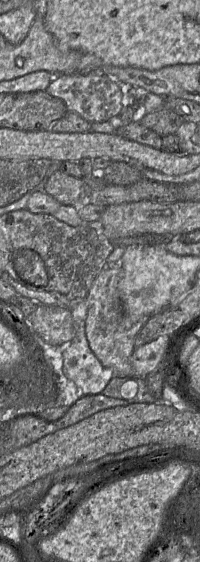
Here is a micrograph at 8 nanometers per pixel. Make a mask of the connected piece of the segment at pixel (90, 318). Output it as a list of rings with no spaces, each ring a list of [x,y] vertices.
[[[119,260],[118,264],[106,264],[93,281],[86,296],[85,335],[94,355],[103,366],[113,369],[114,377],[137,377],[134,375],[134,366],[132,365],[135,337],[151,316],[127,312],[118,292],[120,277],[121,263]]]

